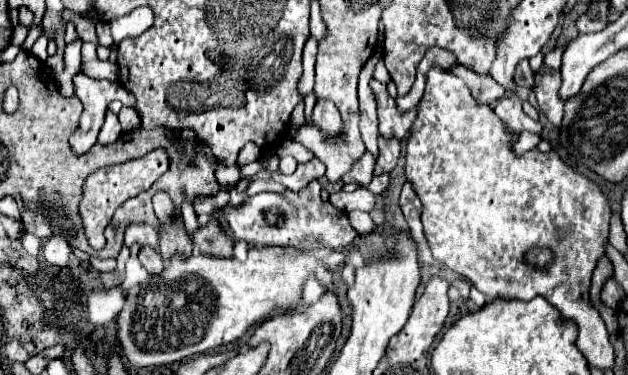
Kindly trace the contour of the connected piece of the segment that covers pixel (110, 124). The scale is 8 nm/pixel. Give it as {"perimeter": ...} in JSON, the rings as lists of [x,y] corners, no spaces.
{"perimeter":[[[108,111],[106,113],[106,121],[104,121],[104,125],[100,129],[100,135],[98,135],[98,143],[102,143],[102,145],[116,143],[118,141],[118,135],[122,135],[120,121],[118,121],[118,117],[112,111]]]}

